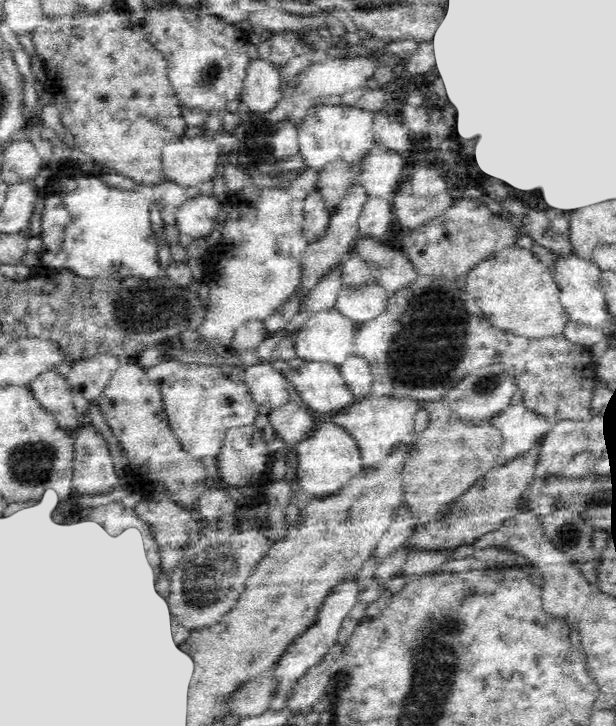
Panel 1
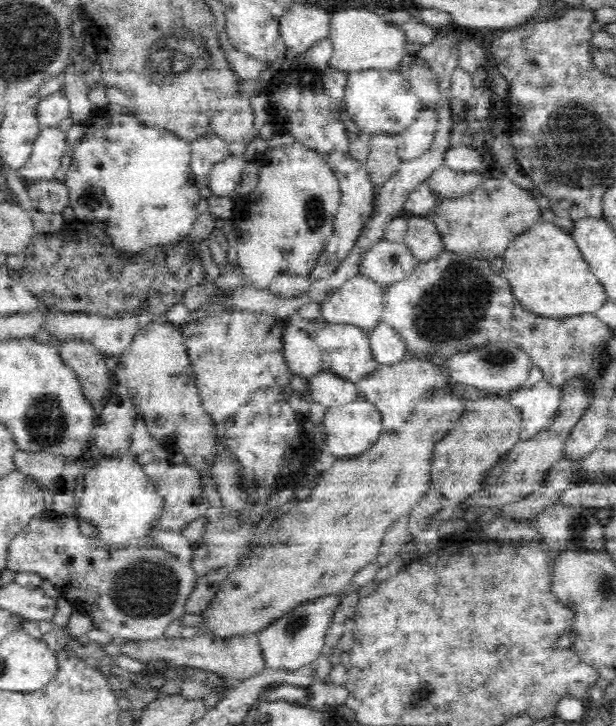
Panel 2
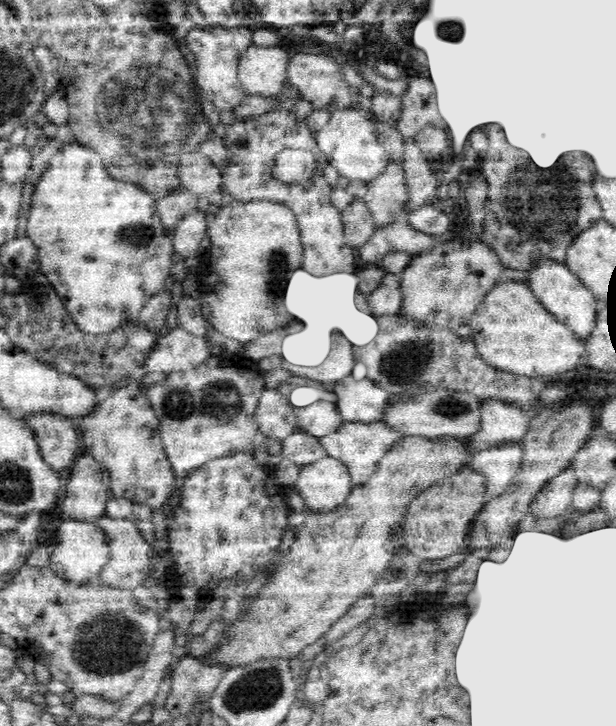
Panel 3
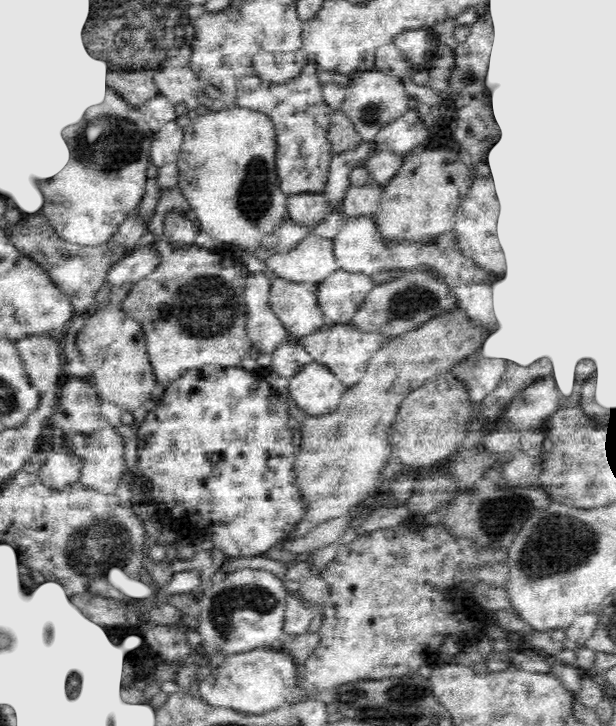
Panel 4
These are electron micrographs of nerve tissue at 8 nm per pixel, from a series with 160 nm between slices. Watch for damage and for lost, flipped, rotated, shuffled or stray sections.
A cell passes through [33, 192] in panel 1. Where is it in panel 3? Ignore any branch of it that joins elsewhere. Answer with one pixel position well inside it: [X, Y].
[2, 222]

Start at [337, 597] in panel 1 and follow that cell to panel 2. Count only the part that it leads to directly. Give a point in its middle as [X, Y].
[295, 640]

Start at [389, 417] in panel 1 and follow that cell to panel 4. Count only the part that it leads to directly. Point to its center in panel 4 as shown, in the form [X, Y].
[345, 349]

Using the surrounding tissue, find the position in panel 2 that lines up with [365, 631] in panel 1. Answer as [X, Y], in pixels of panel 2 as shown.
[378, 593]

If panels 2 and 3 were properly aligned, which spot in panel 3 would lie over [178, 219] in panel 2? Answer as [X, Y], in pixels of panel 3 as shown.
[146, 269]

